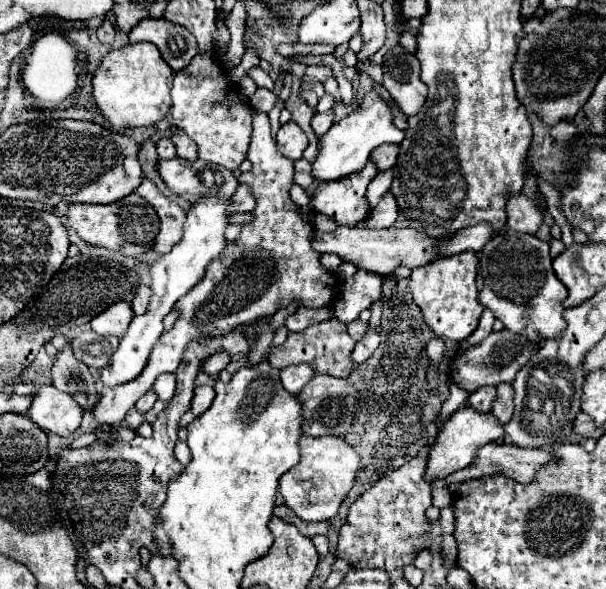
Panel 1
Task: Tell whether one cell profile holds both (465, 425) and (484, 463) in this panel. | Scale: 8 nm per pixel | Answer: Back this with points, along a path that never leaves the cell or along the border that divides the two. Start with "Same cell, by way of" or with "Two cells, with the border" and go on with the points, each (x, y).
Two cells, with the border (446, 479), (447, 476), (469, 466), (477, 457), (478, 449), (482, 445), (496, 442)

